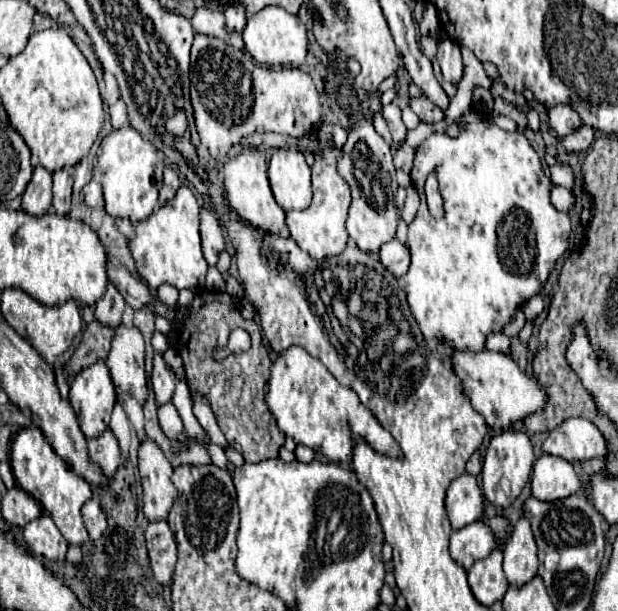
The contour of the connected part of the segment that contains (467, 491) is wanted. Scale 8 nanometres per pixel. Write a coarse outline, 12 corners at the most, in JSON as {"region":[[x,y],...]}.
{"region":[[455,478],[445,508],[453,530],[481,520],[477,478]]}

